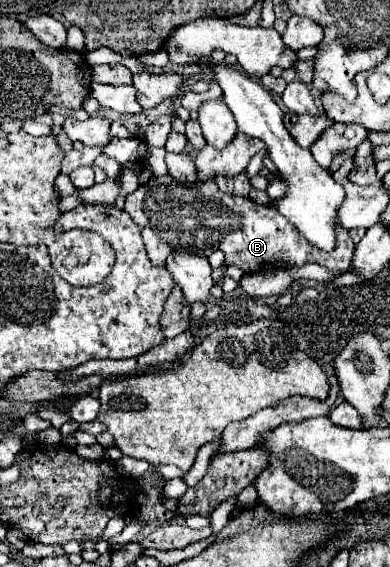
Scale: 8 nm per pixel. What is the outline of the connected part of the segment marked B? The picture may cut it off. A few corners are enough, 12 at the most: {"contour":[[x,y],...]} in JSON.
{"contour":[[151,178],[125,198],[157,268],[173,252],[243,276],[349,270],[337,226],[325,254],[269,204],[215,182]]}

